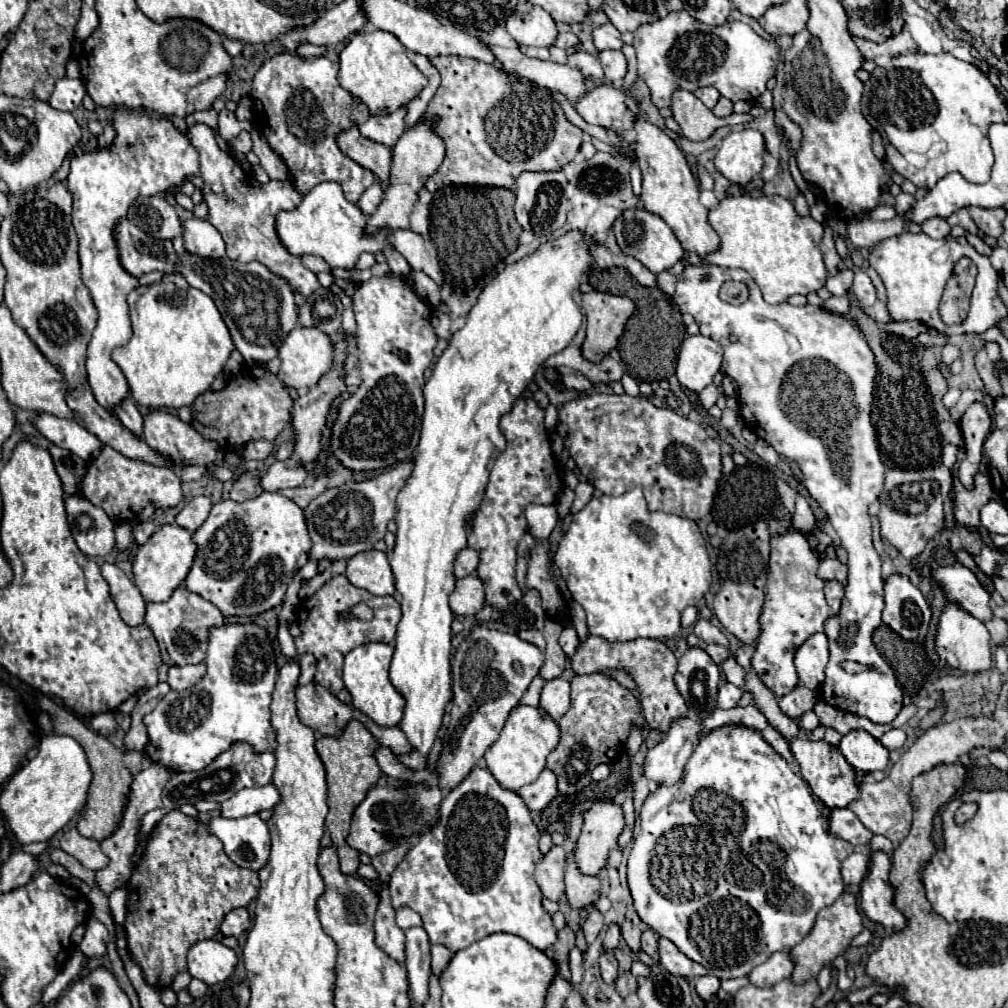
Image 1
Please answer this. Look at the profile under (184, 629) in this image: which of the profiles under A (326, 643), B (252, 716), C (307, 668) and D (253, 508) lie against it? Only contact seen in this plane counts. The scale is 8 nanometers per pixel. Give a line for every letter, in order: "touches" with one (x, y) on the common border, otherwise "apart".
A: apart
B: touches (209, 639)
C: apart
D: touches (204, 599)

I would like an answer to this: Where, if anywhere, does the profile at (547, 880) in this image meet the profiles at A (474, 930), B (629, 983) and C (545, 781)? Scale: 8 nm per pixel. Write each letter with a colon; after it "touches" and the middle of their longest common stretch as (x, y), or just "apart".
A: touches (535, 877)
B: apart
C: apart

